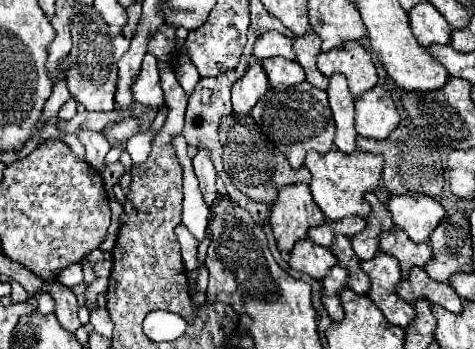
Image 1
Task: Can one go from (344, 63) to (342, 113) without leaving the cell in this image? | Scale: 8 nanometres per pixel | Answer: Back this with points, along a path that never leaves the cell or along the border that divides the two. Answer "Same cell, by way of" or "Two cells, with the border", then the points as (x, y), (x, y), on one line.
Two cells, with the border (328, 78), (333, 73), (342, 73), (347, 78), (349, 91), (353, 94), (354, 98)

